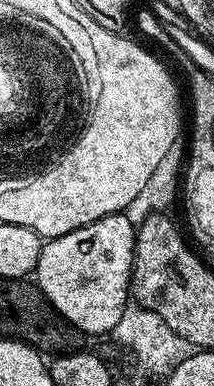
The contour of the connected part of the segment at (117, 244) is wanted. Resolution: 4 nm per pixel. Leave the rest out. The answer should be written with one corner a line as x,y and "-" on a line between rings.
129,213
109,214
84,228
76,228
59,238
49,239
43,245
36,271
36,285
59,314
87,336
93,334
109,335
120,324
128,303
132,298
132,279
134,276
135,223
130,223

